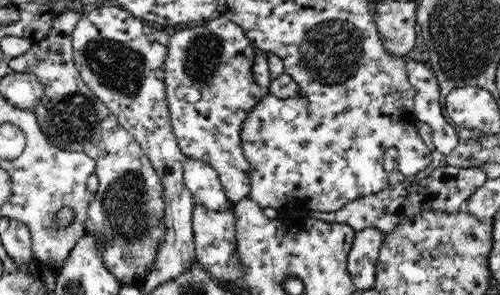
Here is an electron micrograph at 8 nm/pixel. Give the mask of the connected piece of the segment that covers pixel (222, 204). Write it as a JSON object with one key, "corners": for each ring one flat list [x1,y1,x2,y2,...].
{"corners":[[187,158,183,166,183,182,191,191,195,205,205,205,213,211,222,211,234,206,223,190,217,171,207,162]]}

